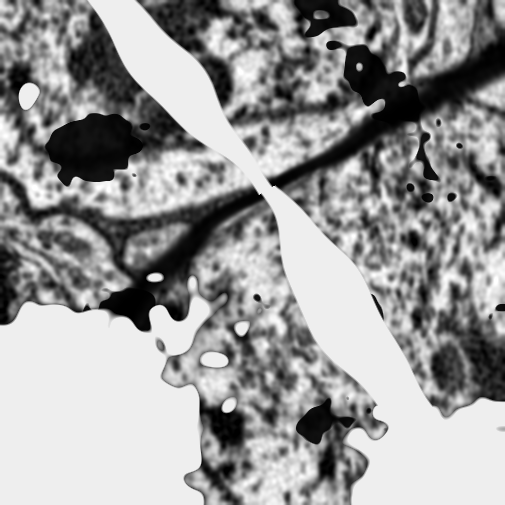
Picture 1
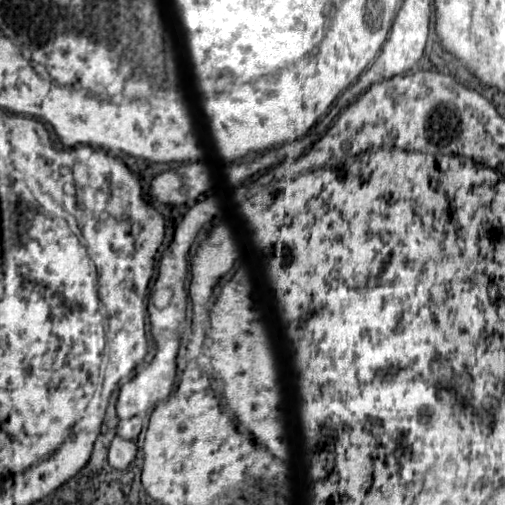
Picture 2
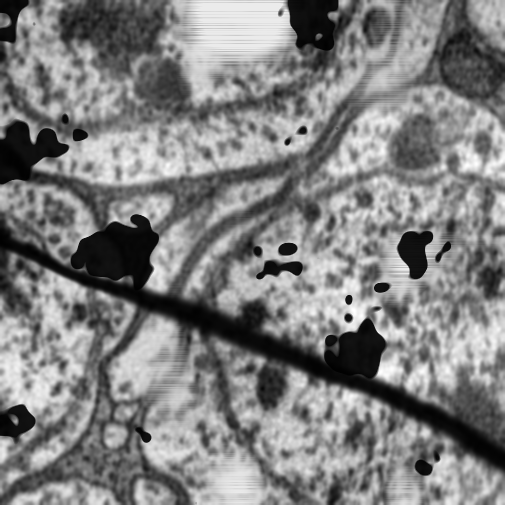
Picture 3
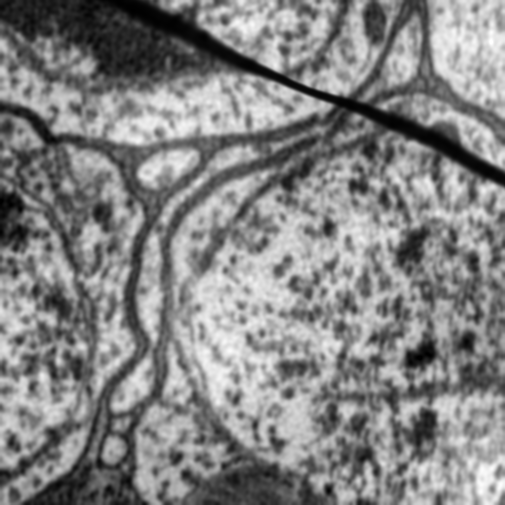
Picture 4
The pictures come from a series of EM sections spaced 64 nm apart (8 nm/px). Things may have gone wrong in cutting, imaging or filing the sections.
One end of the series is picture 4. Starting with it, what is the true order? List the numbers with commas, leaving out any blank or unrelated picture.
4, 2, 1, 3

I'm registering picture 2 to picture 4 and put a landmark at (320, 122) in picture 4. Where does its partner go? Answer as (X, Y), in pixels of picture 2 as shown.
(292, 140)

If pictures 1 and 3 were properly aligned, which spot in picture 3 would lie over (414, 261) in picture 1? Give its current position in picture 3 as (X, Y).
(398, 333)

